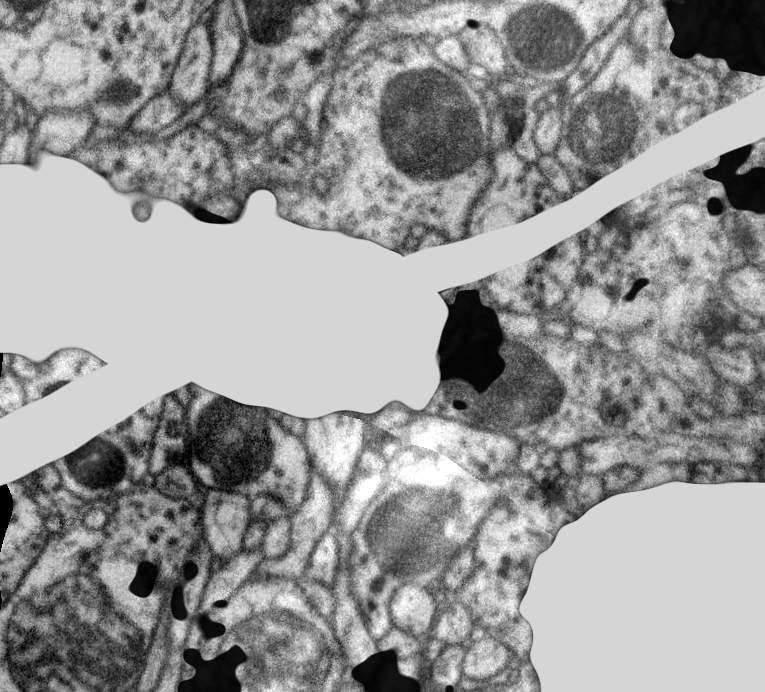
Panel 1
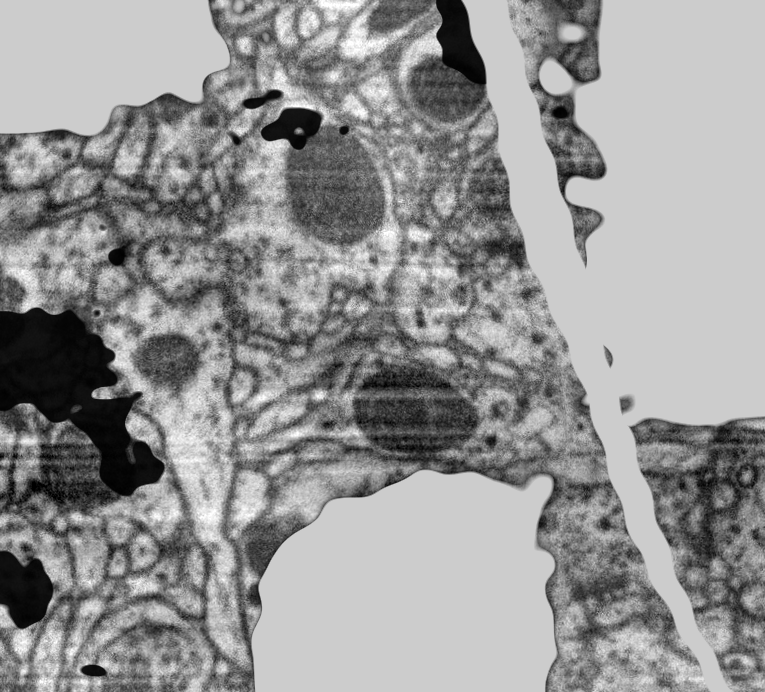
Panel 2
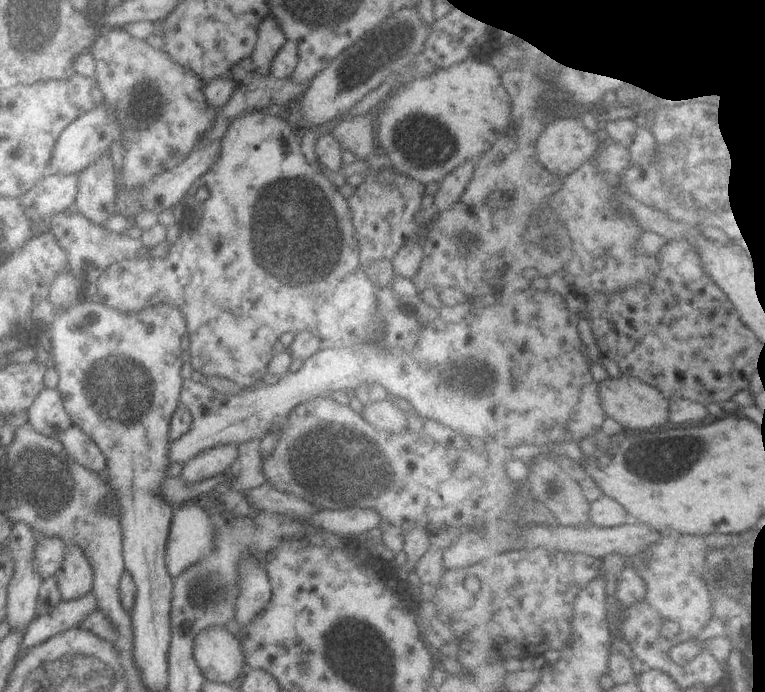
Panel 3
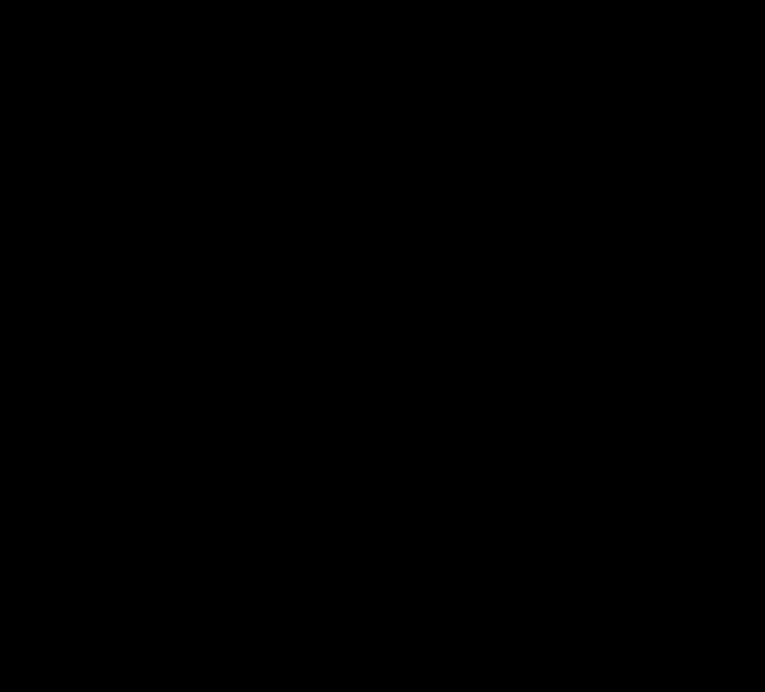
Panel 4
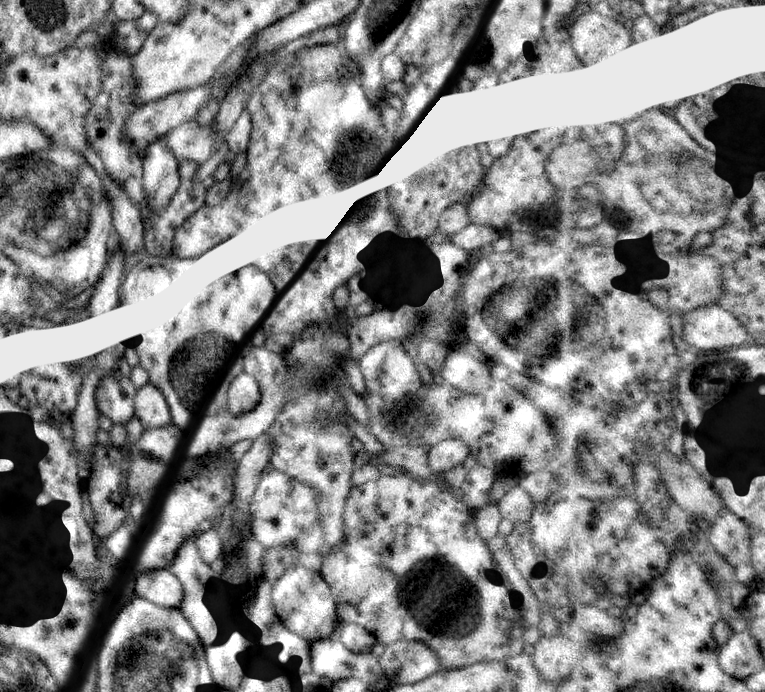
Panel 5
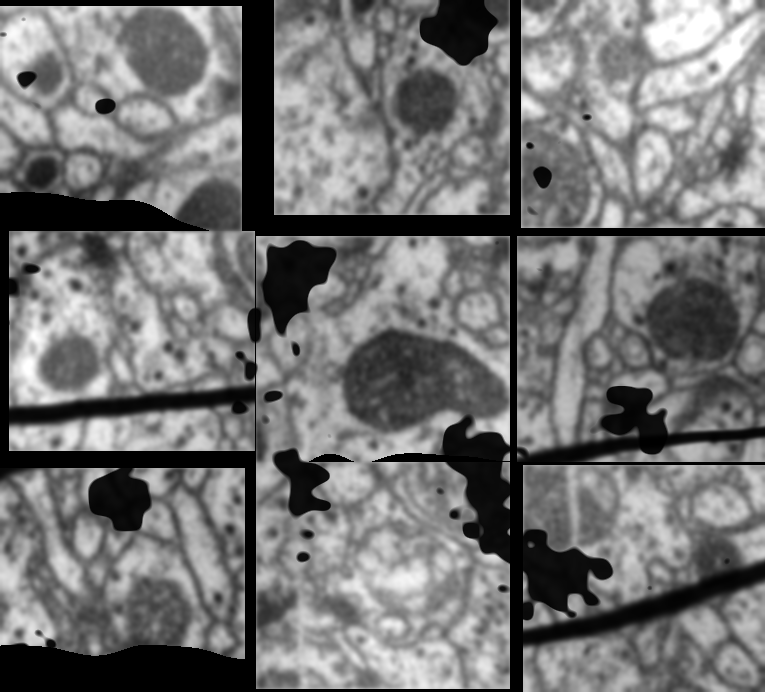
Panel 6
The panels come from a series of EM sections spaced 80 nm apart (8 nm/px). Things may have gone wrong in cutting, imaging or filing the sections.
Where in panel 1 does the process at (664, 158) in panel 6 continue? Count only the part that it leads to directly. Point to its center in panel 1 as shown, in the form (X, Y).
(226, 39)

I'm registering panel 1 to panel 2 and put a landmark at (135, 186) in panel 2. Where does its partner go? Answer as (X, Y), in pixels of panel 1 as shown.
(228, 103)

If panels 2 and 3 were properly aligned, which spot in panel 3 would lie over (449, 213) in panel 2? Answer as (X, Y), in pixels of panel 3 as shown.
(412, 265)

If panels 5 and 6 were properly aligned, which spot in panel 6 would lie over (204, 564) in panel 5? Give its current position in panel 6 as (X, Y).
(195, 496)

